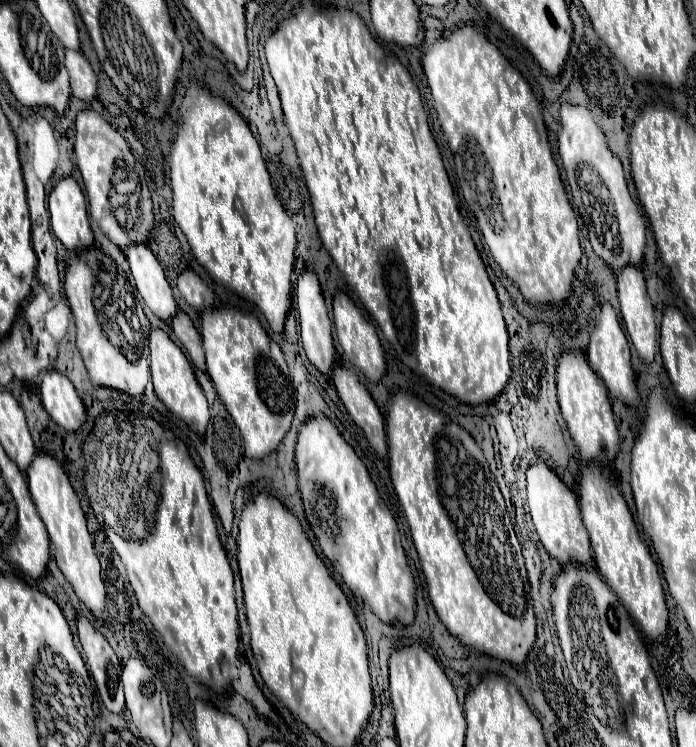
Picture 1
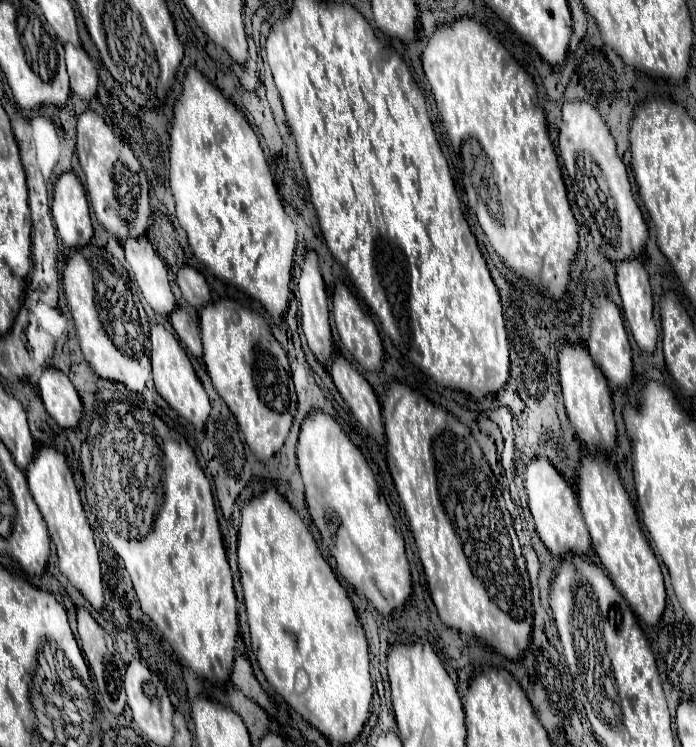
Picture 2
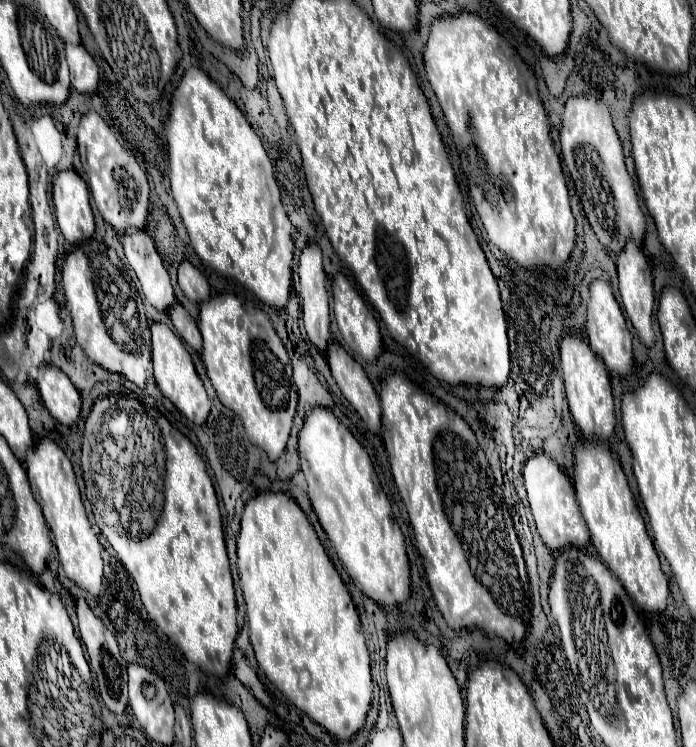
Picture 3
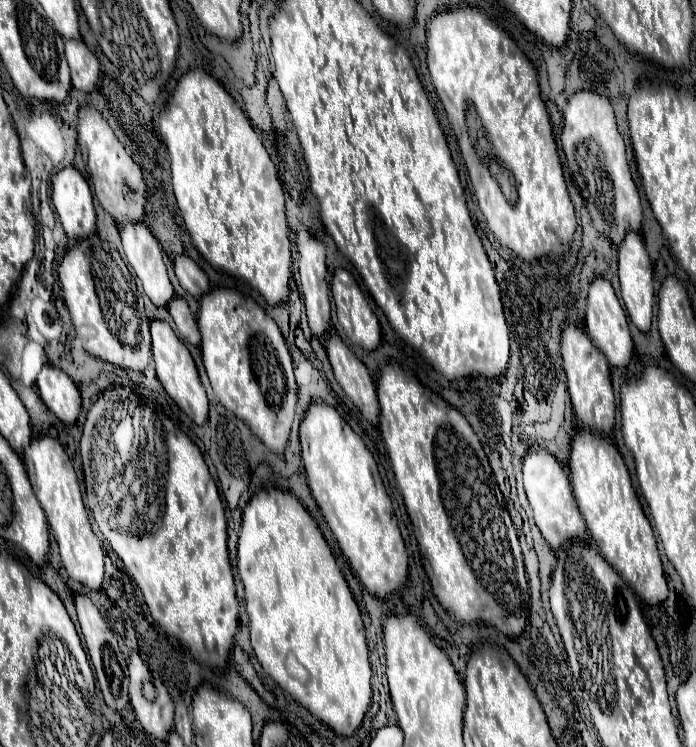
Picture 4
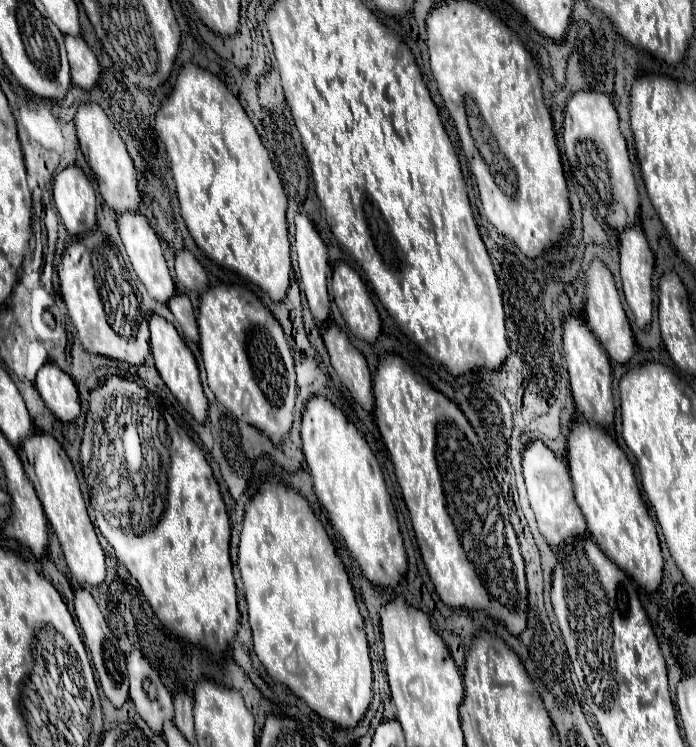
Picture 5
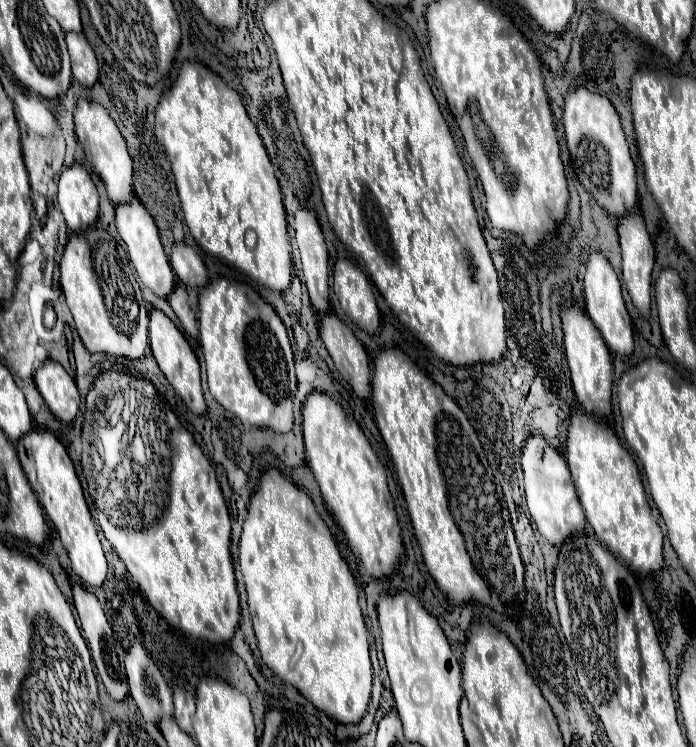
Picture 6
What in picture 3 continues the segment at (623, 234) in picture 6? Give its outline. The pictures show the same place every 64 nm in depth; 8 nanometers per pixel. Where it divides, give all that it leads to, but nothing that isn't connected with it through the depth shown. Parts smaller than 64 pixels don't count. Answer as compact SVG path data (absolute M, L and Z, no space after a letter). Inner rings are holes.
M630 242L616 258L616 268L624 310L632 326L636 328L640 342L650 348L654 344L654 330L652 330L654 290L648 260L642 254L642 250L634 242Z

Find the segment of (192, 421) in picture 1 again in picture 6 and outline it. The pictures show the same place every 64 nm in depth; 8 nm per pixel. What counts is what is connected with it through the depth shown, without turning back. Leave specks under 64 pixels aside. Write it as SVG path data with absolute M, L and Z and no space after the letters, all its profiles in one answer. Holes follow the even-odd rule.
M160 310L150 312L150 346L152 346L152 354L154 354L160 370L164 372L164 376L170 382L170 386L174 388L174 392L188 406L188 410L194 412L194 414L204 414L206 412L206 402L204 402L202 386L200 386L200 364L198 364L190 344L182 336L182 332Z

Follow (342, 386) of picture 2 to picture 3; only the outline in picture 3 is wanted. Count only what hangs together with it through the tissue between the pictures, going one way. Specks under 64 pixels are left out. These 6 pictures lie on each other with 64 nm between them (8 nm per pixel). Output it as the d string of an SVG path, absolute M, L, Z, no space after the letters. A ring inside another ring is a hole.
M340 344L328 346L326 360L344 398L364 420L366 428L374 434L380 434L380 398L362 366L350 354L346 354Z

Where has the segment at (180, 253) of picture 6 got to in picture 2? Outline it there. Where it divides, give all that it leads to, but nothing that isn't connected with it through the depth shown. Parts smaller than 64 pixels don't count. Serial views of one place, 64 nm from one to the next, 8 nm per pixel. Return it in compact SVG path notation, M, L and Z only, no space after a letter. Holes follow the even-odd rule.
M182 266L180 272L176 274L176 282L182 290L182 296L186 298L186 302L190 306L202 308L210 302L210 288L198 270L194 270L190 266Z

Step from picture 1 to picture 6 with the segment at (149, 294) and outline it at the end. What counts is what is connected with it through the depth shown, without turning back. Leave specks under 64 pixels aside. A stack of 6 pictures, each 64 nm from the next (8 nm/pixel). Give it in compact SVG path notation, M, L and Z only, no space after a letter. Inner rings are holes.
M136 196L130 202L120 204L116 208L116 228L118 228L118 234L120 234L120 238L124 240L124 244L128 248L128 256L130 256L140 280L156 296L168 298L168 294L174 288L174 274L172 274L172 268L170 268L168 258L164 254L164 248L162 248L162 242L160 242L160 236L158 236L158 228L154 224L152 216L146 212L146 208L140 204L140 200Z

